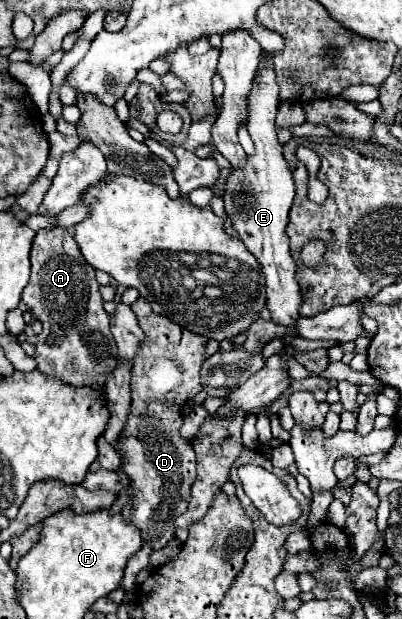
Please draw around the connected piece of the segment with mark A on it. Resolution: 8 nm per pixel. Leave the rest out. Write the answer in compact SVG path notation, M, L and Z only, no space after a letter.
M54 228L48 232L40 230L32 244L30 262L32 262L32 274L22 292L22 302L44 324L44 330L38 334L38 340L36 340L34 360L38 364L38 370L44 372L46 376L56 376L74 386L92 386L96 390L104 388L106 378L116 366L118 348L110 332L110 316L102 308L102 296L98 292L94 268L86 264L82 252L78 252L76 240L64 228Z

